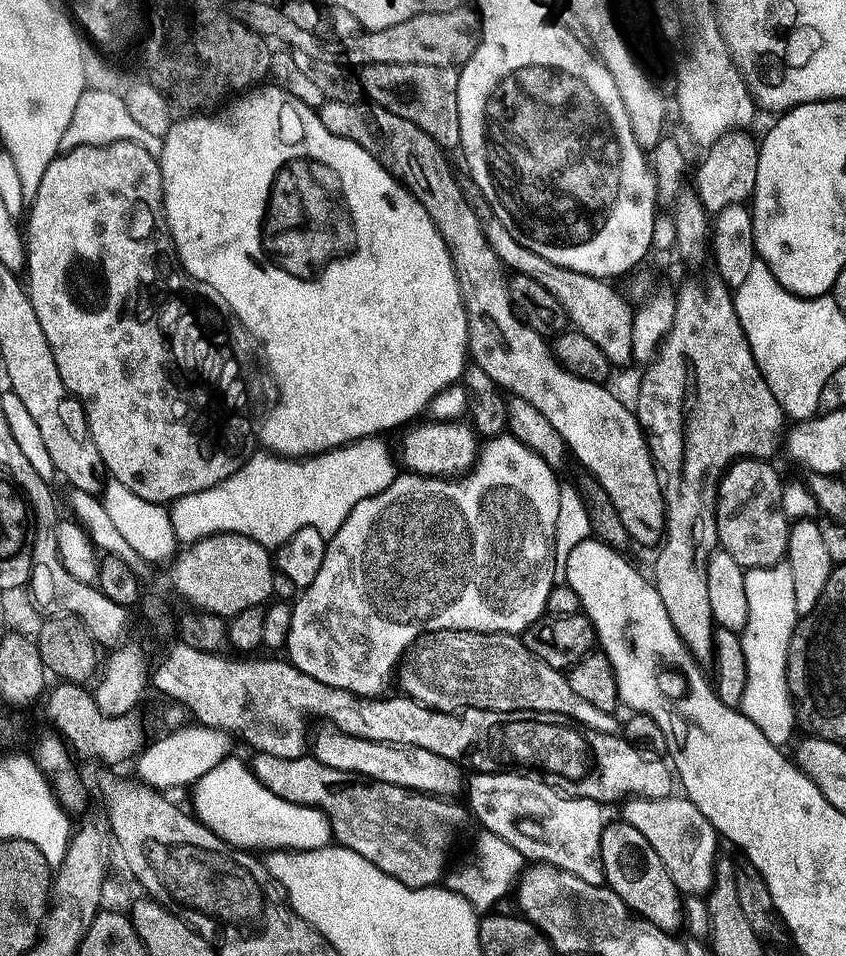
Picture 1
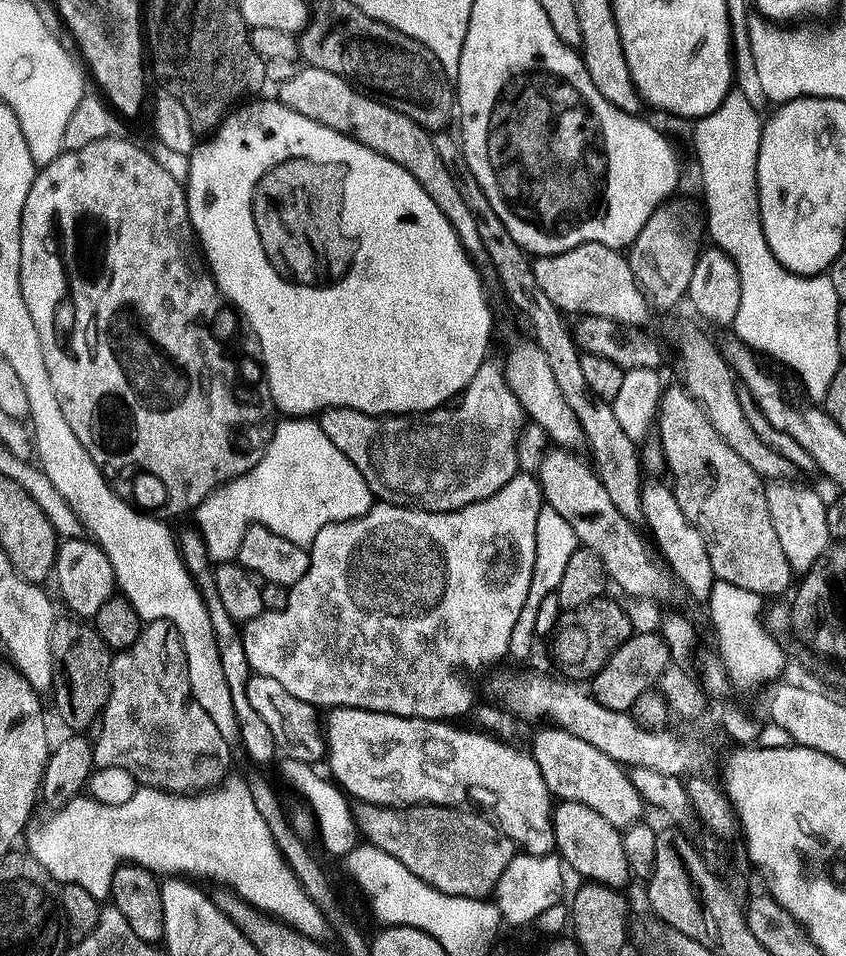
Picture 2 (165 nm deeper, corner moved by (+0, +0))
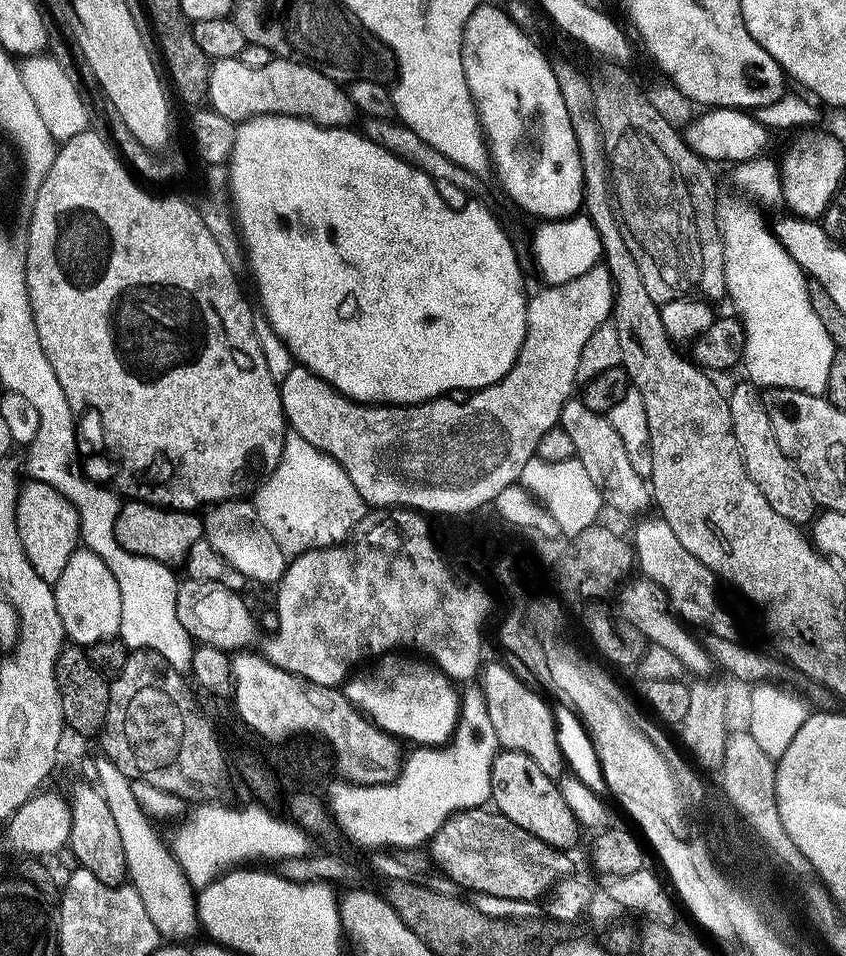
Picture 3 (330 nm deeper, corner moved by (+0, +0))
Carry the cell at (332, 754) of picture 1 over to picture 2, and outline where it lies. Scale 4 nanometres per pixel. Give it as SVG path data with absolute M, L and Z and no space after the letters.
M253 675L248 683L247 697L250 698L250 704L254 710L261 715L262 720L266 722L276 738L277 745L286 750L287 759L310 764L319 765L318 762L325 761L327 757L327 739L322 727L322 720L317 715L317 709L308 703L294 698L284 686L274 678Z

